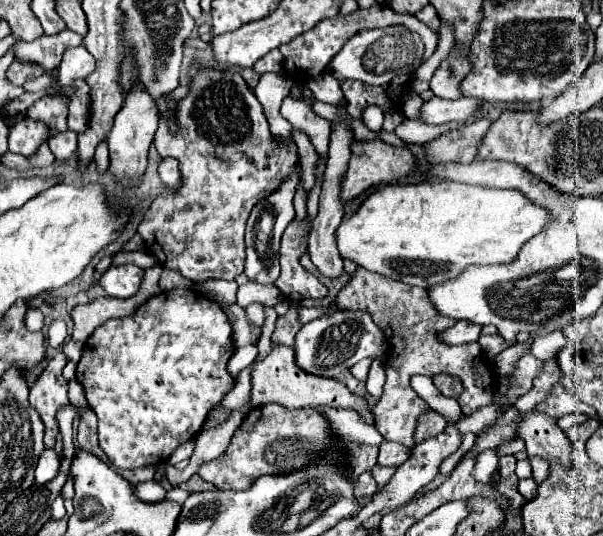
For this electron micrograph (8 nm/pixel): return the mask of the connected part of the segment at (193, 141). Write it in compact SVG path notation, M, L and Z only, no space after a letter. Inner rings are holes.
M192 67L192 69L190 69L190 77L192 77L192 81L190 81L192 91L188 93L186 99L182 99L182 101L178 103L178 111L176 111L176 119L178 119L178 123L180 123L178 133L170 133L170 131L168 131L166 115L162 115L162 117L160 117L158 131L156 131L156 137L154 137L154 147L156 147L156 151L158 151L162 157L174 157L174 159L178 159L178 163L180 163L180 175L182 175L182 185L180 185L180 189L176 189L176 191L164 189L164 191L152 201L150 209L144 213L142 223L138 225L138 233L140 233L142 239L146 241L146 249L148 249L152 255L156 255L156 259L158 259L158 263L160 263L162 267L166 267L166 269L178 269L184 277L188 277L188 279L192 279L192 281L196 281L196 283L208 281L208 279L226 279L226 281L234 281L234 277L242 273L242 263L244 263L244 229L246 229L246 221L248 221L248 215L250 215L252 207L258 203L258 199L270 195L270 191L274 191L274 187L278 187L278 183L282 183L282 179L286 179L284 175L290 175L292 165L294 165L294 161L298 159L298 155L296 155L296 147L286 149L284 145L274 143L272 133L270 133L270 129L268 129L268 121L266 121L266 117L264 117L263 107L260 105L260 101L256 99L256 95L248 89L248 85L240 73L214 71L214 69L196 69L196 67ZM232 84L235 85L236 91L240 94L242 98L241 101L236 101L236 99L234 99L234 103L232 103Z

